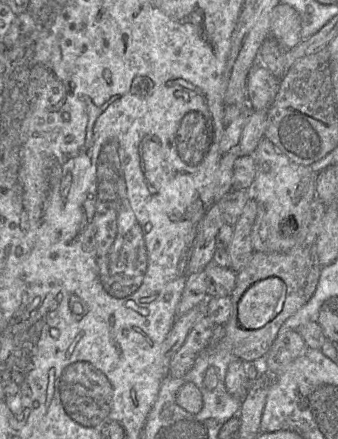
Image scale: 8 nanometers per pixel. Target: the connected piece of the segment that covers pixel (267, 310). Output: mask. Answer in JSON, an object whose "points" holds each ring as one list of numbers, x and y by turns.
{"points":[[275,276,251,285,238,303,238,320,243,328,256,330,264,327,281,311,286,287]]}

